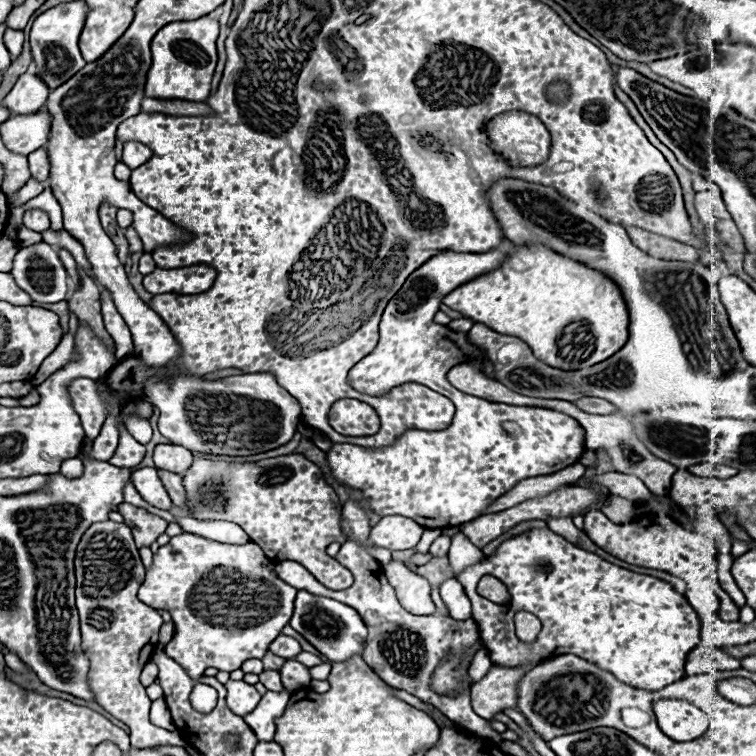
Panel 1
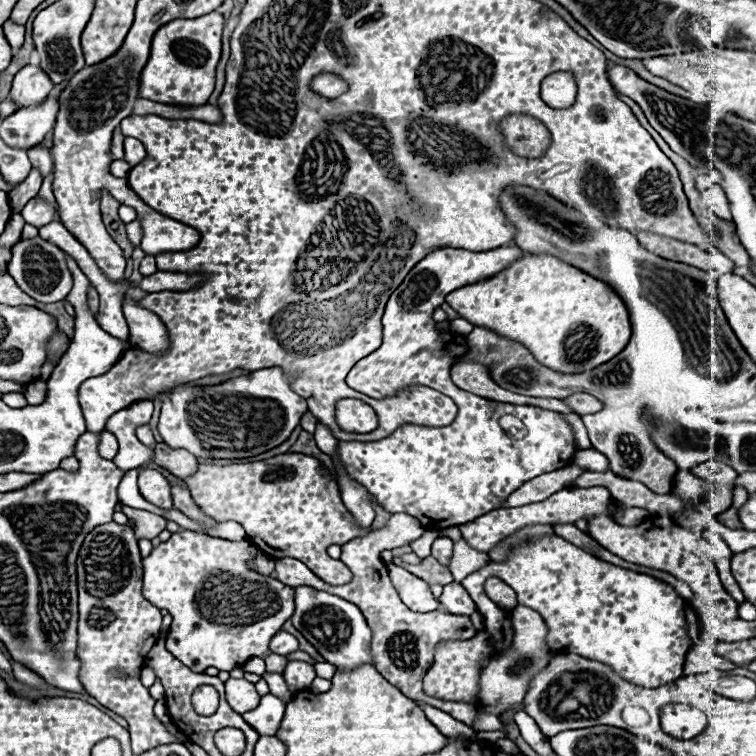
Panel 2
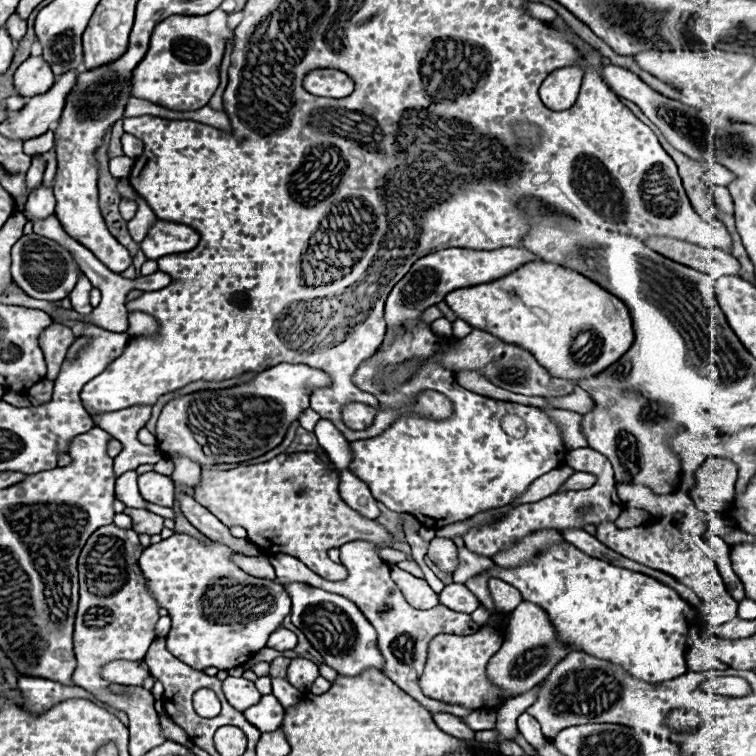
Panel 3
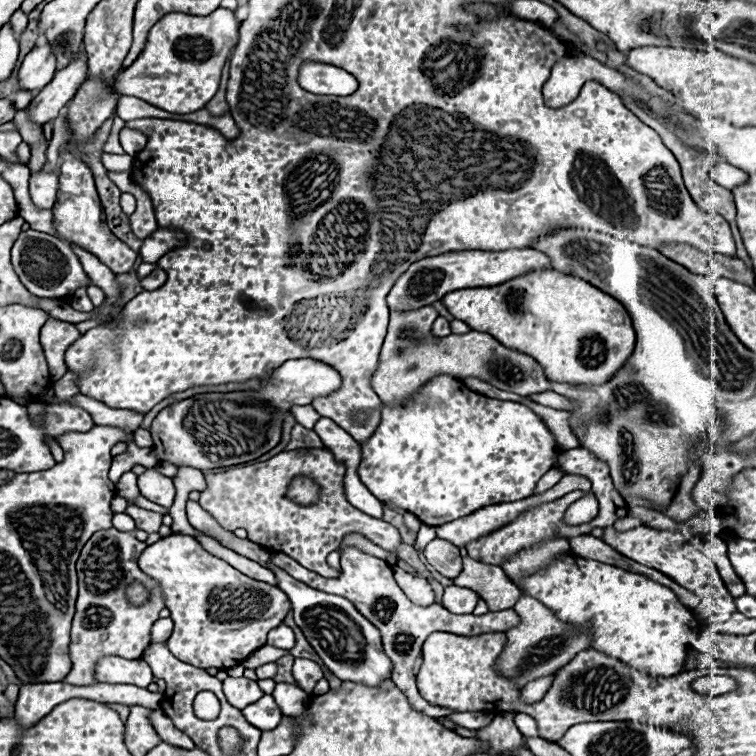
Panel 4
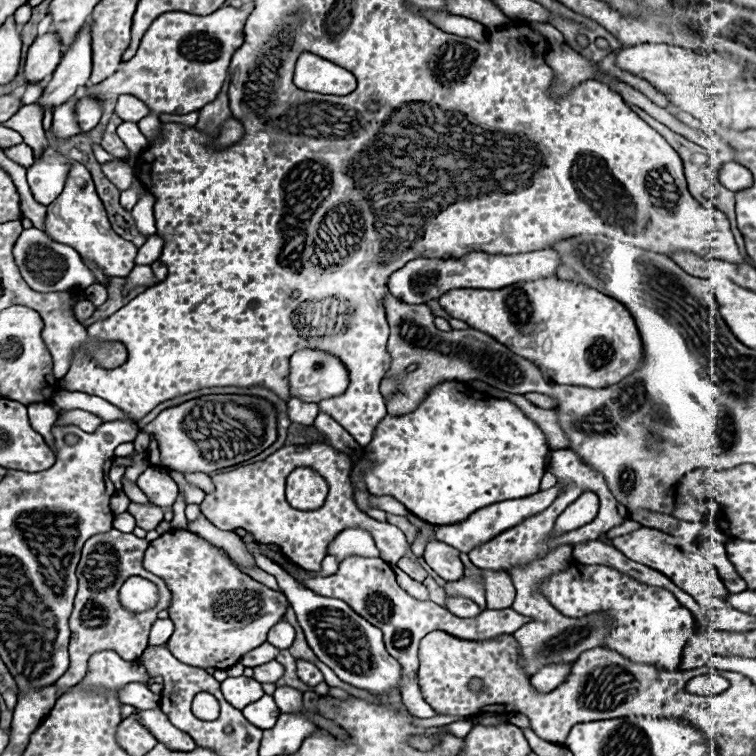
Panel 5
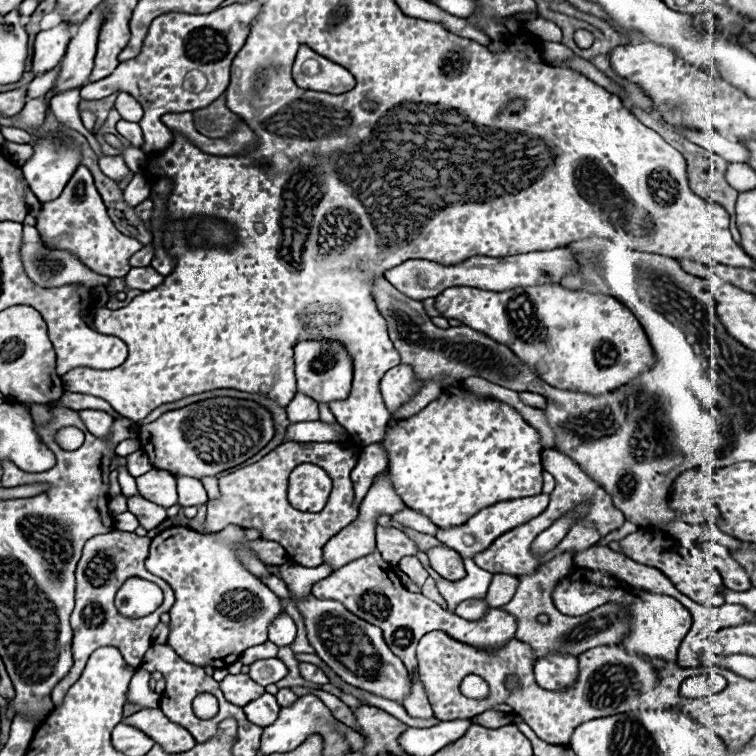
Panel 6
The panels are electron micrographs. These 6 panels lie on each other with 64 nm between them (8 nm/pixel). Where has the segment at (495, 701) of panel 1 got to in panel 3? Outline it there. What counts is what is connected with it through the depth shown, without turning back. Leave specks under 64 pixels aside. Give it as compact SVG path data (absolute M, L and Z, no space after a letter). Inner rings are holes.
M490 578L487 587L494 600L494 608L498 612L510 612L516 606L512 610L512 616L508 622L506 640L486 666L486 676L488 676L490 684L494 684L498 690L502 690L508 700L508 698L516 698L516 696L528 692L532 686L536 686L554 668L554 664L558 660L562 660L566 654L572 652L572 646L556 640L554 626L548 620L548 614L540 606L522 602L522 596L514 586L510 586L498 578Z

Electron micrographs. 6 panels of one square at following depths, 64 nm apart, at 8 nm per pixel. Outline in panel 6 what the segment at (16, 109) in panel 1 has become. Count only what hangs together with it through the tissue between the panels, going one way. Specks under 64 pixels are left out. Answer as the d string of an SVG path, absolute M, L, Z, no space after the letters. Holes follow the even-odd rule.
M60 24L56 28L38 32L34 42L34 56L32 56L32 68L30 72L34 76L40 76L52 68L56 68L66 52L66 46L70 42L72 28L68 24Z

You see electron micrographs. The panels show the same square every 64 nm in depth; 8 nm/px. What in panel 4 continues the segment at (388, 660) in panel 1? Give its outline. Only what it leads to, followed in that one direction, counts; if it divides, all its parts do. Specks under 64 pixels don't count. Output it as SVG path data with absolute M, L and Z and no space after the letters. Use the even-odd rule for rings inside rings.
M344 548L342 550L342 576L340 578L322 578L322 576L306 570L304 566L300 566L296 560L292 560L286 554L272 554L270 562L276 568L282 568L292 578L296 578L308 586L314 586L316 590L330 592L330 594L336 594L336 596L350 600L358 608L358 612L362 612L380 630L382 648L384 648L386 656L392 660L392 682L410 698L410 704L416 710L422 710L422 714L430 714L432 718L450 716L450 714L454 714L454 710L430 704L418 694L416 674L422 666L424 640L432 632L450 632L456 636L476 636L476 634L486 632L486 628L510 630L510 626L516 626L516 622L518 622L518 616L514 614L514 610L502 610L502 612L488 612L484 616L472 616L472 614L452 614L442 604L432 604L426 608L414 606L406 598L406 594L398 588L398 584L394 582L392 568L388 566L388 562L374 558L370 554L364 554L358 548Z

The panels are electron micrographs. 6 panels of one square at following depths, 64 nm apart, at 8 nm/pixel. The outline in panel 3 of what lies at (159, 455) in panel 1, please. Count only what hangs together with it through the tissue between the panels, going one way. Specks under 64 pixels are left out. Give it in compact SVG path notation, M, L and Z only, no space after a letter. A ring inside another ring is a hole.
M176 456L176 458L170 458L174 462L174 474L172 478L180 484L186 484L186 486L194 486L198 480L200 480L200 466L194 464L190 458L184 458L184 456Z

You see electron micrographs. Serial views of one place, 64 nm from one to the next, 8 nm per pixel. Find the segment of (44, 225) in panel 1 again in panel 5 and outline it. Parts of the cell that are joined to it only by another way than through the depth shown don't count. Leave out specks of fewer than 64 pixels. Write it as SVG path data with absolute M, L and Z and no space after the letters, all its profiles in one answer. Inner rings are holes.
M46 150L40 160L28 168L28 184L34 198L48 206L62 192L68 174L68 160L54 150Z

